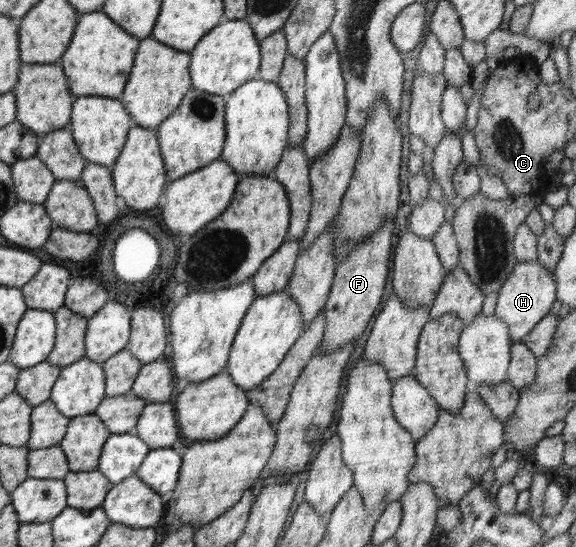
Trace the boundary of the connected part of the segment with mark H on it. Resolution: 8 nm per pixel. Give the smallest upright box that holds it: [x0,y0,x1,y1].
[494,260,557,342]

